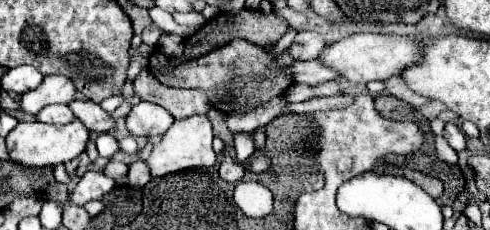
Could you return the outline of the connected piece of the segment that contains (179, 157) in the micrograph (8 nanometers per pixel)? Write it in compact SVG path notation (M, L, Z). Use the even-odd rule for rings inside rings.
M206 116L176 120L170 130L162 136L162 140L152 148L146 164L150 168L152 178L160 178L172 172L188 170L188 168L210 168L216 164L216 154L212 148L212 124Z

